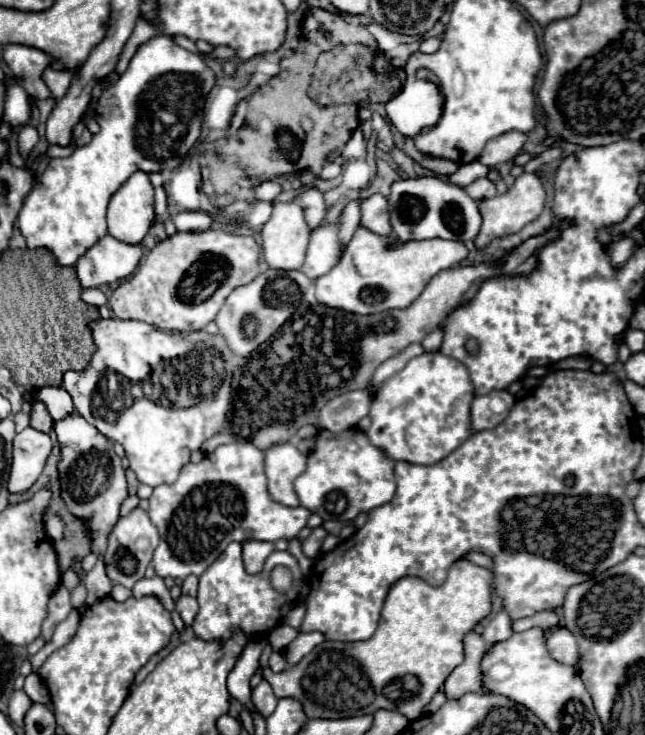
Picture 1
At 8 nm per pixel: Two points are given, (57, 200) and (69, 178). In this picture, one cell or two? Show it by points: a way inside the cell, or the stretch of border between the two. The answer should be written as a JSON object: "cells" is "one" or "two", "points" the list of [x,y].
{"cells":"one","points":[[72,190]]}

